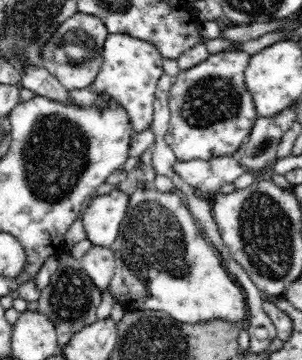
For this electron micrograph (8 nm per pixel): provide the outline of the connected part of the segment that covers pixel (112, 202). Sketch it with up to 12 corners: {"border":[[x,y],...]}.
{"border":[[121,188],[89,200],[81,216],[92,245],[117,239],[129,194]]}

